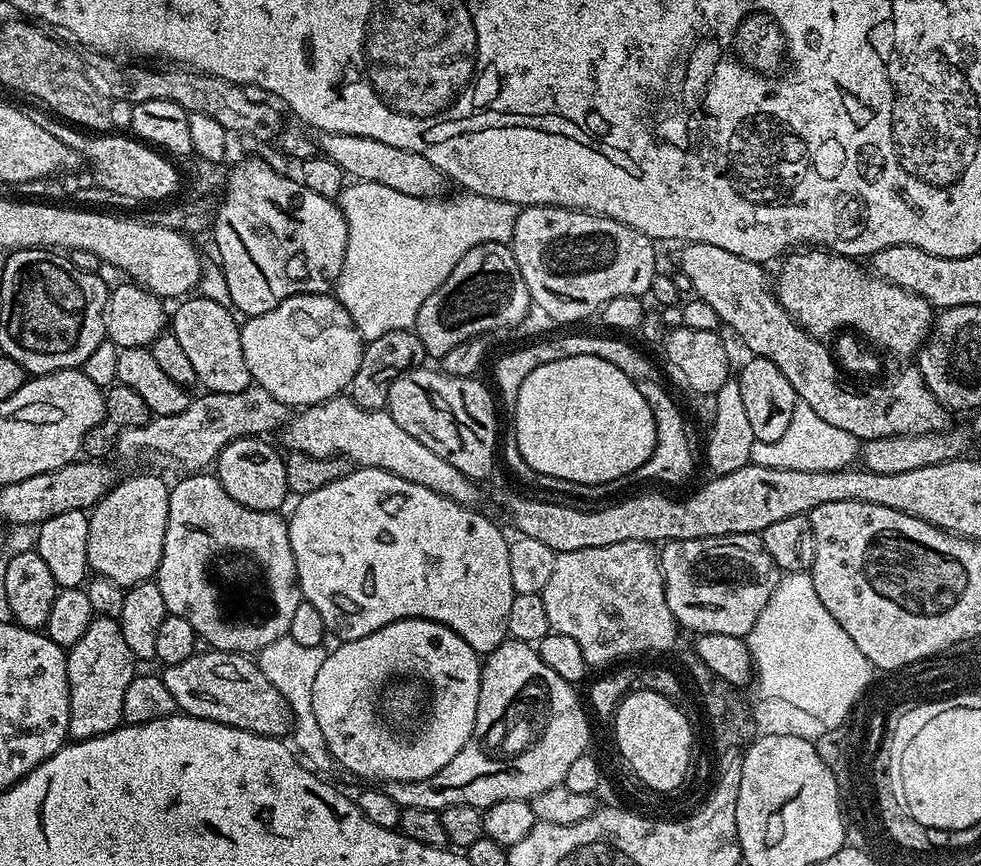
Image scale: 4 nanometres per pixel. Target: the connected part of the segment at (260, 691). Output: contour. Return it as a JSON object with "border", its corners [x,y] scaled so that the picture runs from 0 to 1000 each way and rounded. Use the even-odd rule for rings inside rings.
{"border":[[[206,751],[188,764],[170,768],[163,782],[176,803],[180,819],[191,827],[220,833],[264,850],[285,852],[297,842],[298,826],[291,807],[267,778],[264,768],[248,754]]]}

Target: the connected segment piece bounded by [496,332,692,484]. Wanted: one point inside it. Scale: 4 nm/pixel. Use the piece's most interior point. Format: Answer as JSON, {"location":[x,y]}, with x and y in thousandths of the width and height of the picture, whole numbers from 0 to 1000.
{"location":[684,531]}

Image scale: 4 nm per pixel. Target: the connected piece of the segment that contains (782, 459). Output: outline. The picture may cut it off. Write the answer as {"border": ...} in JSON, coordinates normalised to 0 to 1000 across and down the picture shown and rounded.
{"border":[[[811,465],[809,483],[805,483],[805,492],[801,501],[793,506],[793,510],[777,510],[772,508],[767,516],[766,535],[773,538],[785,538],[793,543],[826,543],[827,545],[853,545],[856,540],[870,537],[879,522],[879,509],[871,501],[862,501],[854,492],[846,492],[826,469]]]}

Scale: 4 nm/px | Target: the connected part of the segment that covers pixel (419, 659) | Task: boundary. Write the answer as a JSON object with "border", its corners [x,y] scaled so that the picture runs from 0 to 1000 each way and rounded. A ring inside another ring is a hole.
{"border":[[[407,716],[398,723],[389,723],[389,727],[381,727],[381,732],[373,732],[373,737],[353,739],[341,745],[339,753],[331,756],[328,769],[324,773],[324,783],[320,783],[320,811],[318,812],[318,831],[321,839],[328,843],[328,852],[332,852],[334,871],[344,883],[347,882],[355,891],[368,896],[371,903],[426,903],[438,898],[438,894],[446,894],[471,861],[479,852],[486,824],[487,792],[489,791],[490,759],[463,727],[451,723],[441,716]]]}

